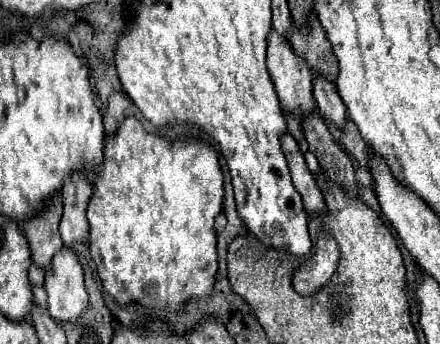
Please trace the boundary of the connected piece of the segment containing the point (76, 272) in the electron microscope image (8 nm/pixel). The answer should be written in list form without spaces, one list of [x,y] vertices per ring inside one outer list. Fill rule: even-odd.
[[[62,247],[44,275],[44,289],[48,293],[48,309],[52,319],[60,323],[76,323],[88,305],[84,289],[84,273],[72,249]]]

